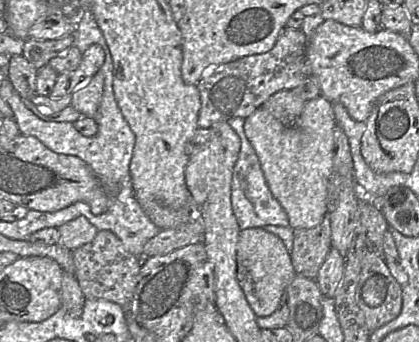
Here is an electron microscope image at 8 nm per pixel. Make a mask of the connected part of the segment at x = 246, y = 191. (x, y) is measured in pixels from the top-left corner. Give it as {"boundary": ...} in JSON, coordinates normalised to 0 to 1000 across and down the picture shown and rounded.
{"boundary":[[[558,342],[544,360],[575,409],[573,442],[556,494],[551,529],[551,602],[570,667],[585,673],[589,667],[630,664],[635,658],[687,664],[690,643],[685,623],[649,570],[630,518],[618,462],[585,395],[585,348]]]}

